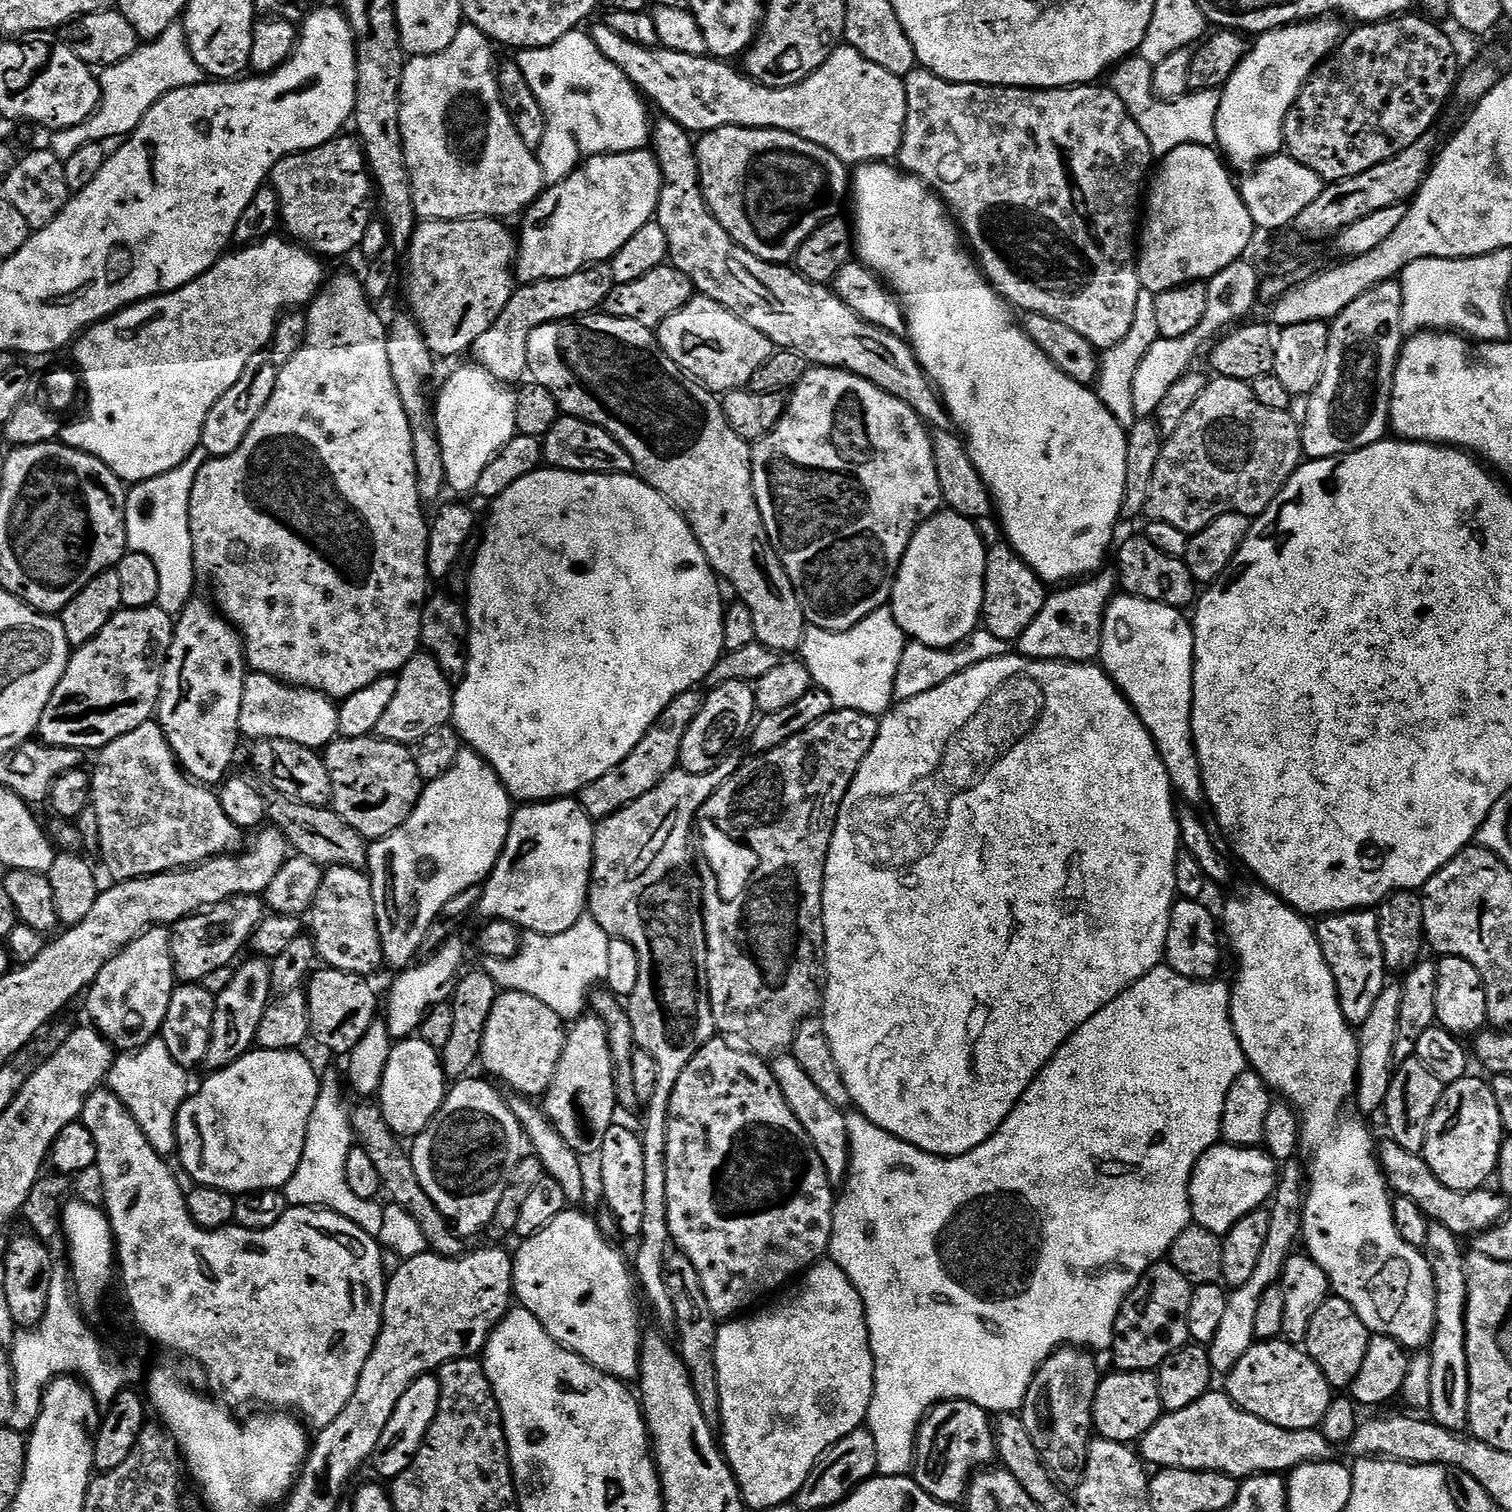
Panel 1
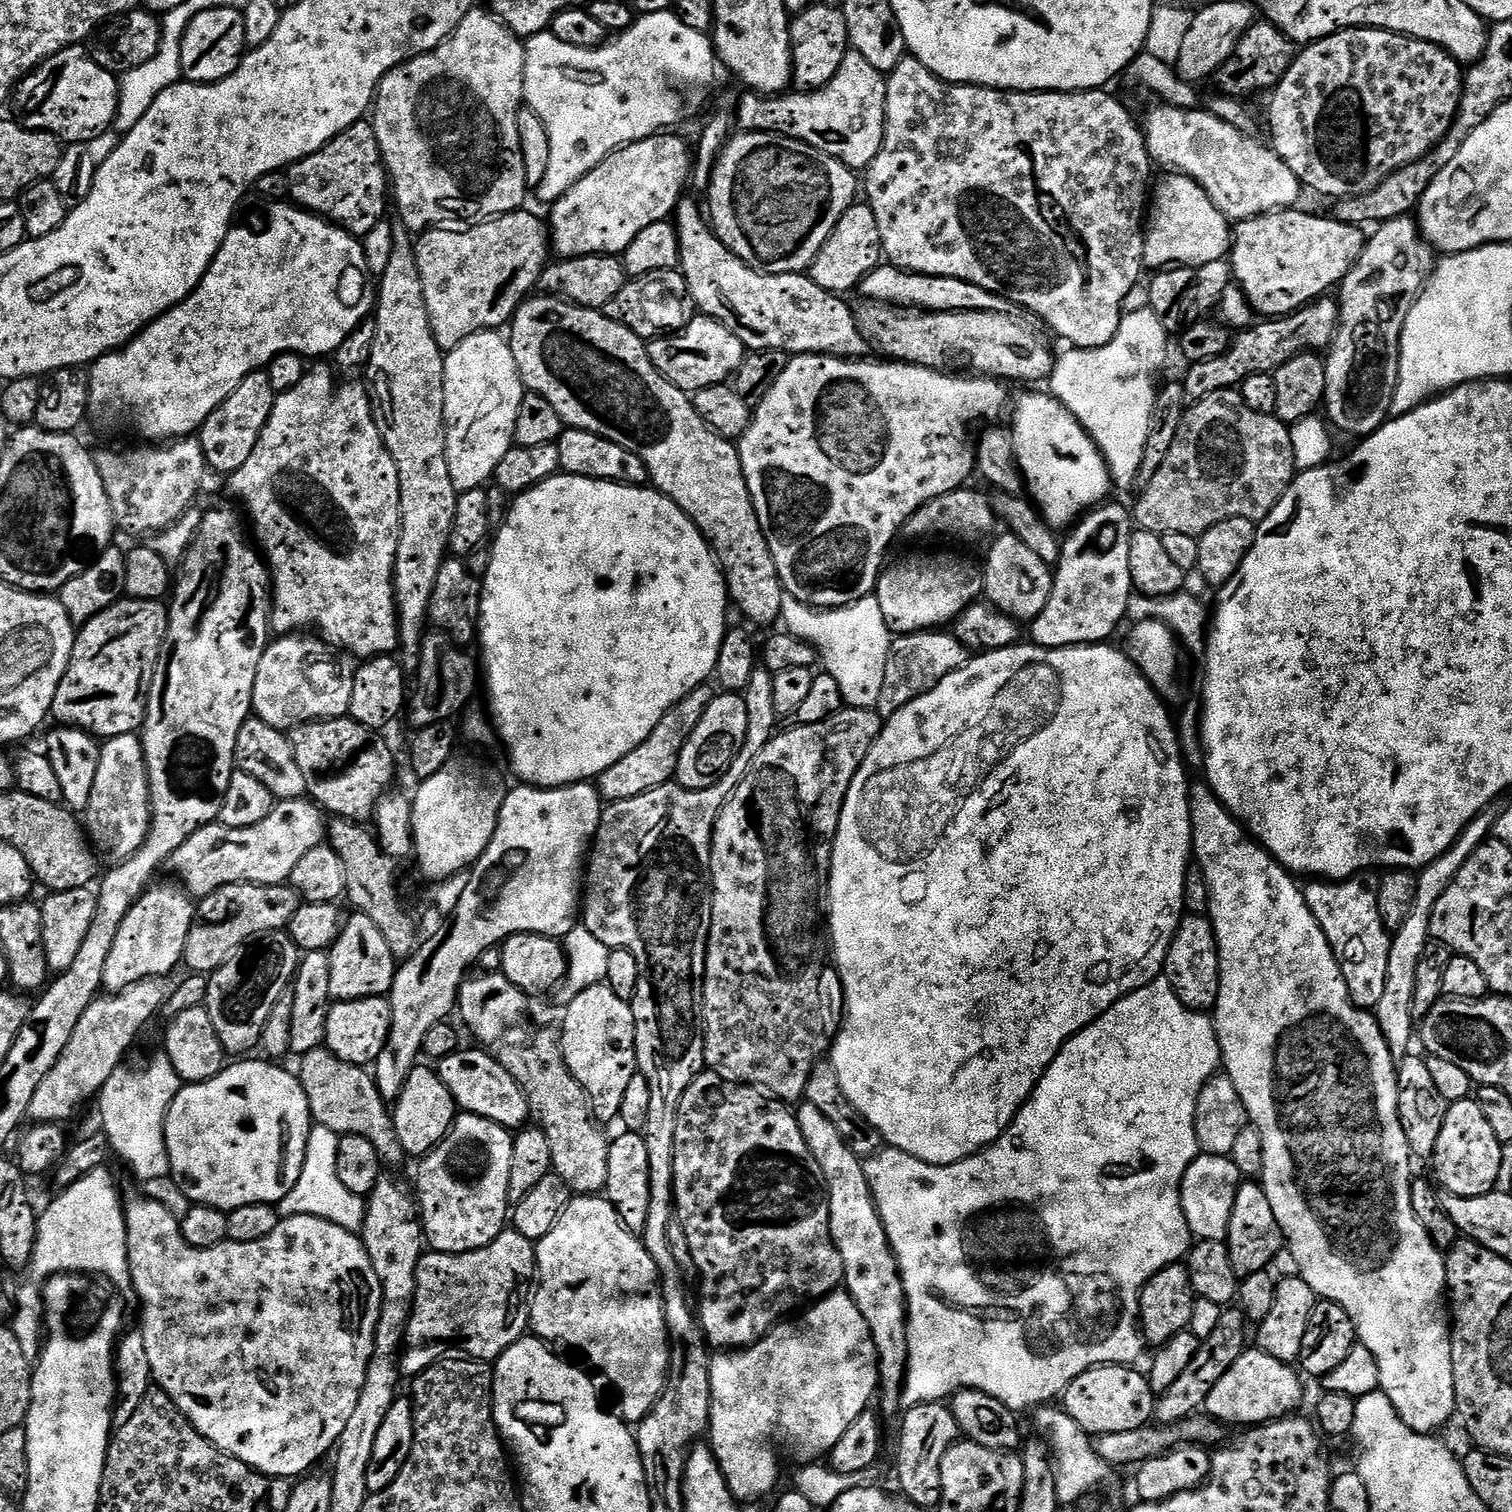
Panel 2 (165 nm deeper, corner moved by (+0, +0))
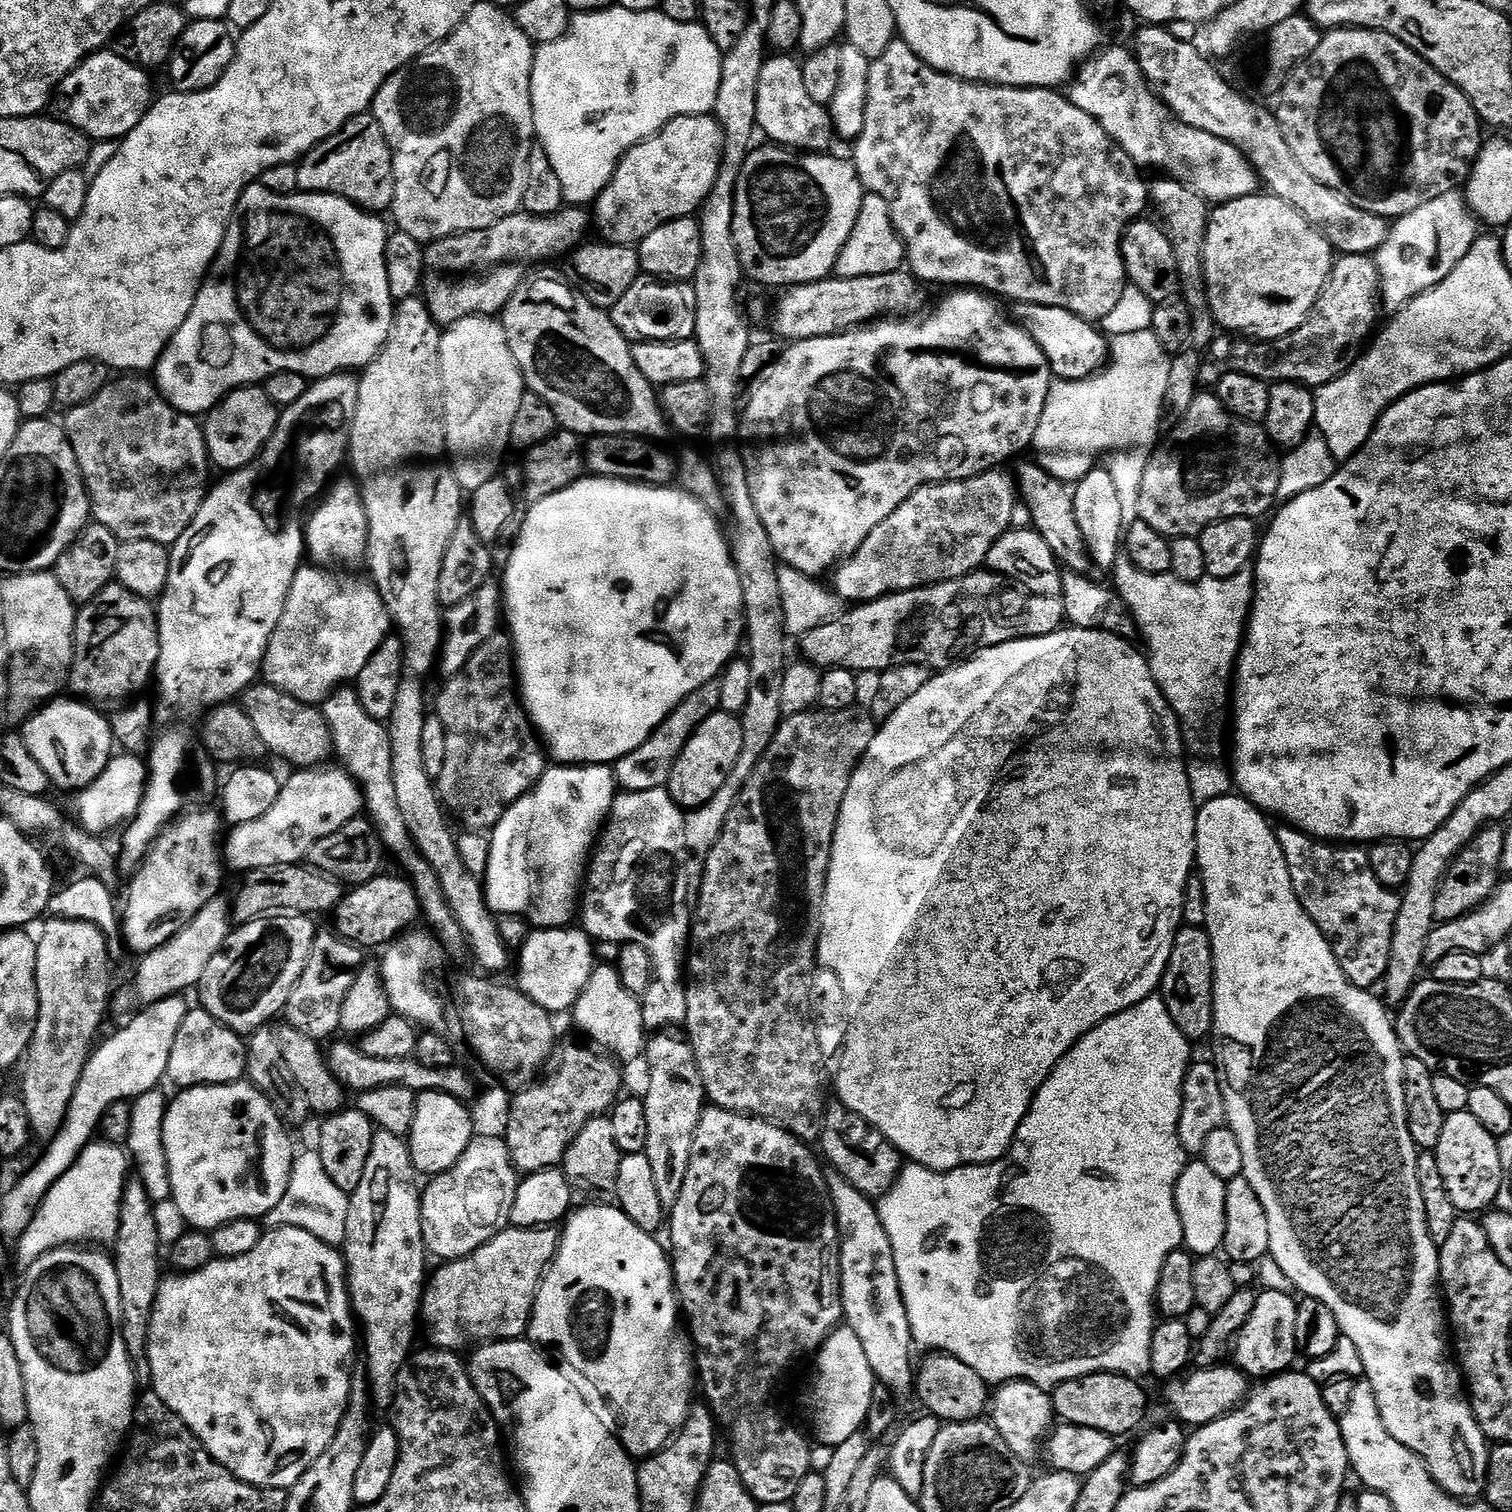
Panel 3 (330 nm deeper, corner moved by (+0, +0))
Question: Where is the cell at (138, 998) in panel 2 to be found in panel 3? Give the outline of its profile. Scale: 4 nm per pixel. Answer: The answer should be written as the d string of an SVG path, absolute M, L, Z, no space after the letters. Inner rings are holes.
M227 895L215 896L170 942L158 946L158 950L150 950L139 957L140 965L136 968L136 1000L140 1006L158 1003L168 996L179 996L187 993L187 988L195 989L199 985L202 974L206 974L206 966L210 966L210 958L224 948L230 931L230 900Z

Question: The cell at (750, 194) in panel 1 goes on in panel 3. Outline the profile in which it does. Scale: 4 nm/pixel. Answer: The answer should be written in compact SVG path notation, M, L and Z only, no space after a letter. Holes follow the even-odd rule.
M771 142L765 148L753 147L746 162L742 166L742 174L738 174L738 186L734 198L734 242L738 246L738 258L744 267L744 275L749 281L757 280L760 284L769 284L775 290L783 290L794 284L809 284L829 279L835 273L838 254L842 254L842 246L846 246L846 238L850 238L850 230L854 230L854 222L858 222L858 210L862 210L862 198L866 195L862 182L856 173L856 165L851 159L839 160L833 154L817 154L815 152L798 152L790 148L781 148Z

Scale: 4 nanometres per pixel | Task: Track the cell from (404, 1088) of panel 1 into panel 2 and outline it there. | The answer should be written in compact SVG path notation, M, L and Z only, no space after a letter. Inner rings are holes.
M417 1066L406 1078L400 1097L394 1102L392 1124L396 1127L398 1142L402 1142L405 1153L409 1157L423 1158L443 1142L457 1115L458 1109L454 1098L450 1090L446 1090L439 1071L432 1069L431 1072L428 1068Z

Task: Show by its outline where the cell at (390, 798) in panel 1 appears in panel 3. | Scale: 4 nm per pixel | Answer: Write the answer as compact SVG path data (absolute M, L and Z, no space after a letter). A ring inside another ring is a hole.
M257 682L242 693L242 707L246 718L254 724L258 738L262 738L265 749L293 764L293 769L315 768L323 765L327 756L333 755L332 735L328 732L323 711L317 705L303 704L274 686Z

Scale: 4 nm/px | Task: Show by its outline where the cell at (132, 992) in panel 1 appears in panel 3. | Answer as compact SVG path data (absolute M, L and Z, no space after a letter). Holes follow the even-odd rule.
M197 806L181 812L152 843L152 849L145 856L143 864L131 877L128 901L122 904L122 937L129 953L143 954L158 950L178 930L182 930L215 896L221 895L226 865L222 859L222 816L215 807Z

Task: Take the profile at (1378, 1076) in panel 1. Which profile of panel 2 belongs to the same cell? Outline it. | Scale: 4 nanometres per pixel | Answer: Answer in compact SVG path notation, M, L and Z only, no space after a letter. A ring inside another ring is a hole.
M1496 806L1482 809L1461 830L1460 837L1438 859L1430 862L1425 868L1419 869L1416 877L1418 894L1414 898L1414 910L1410 910L1410 918L1406 918L1406 923L1392 936L1390 966L1386 966L1386 987L1382 999L1378 1001L1378 1006L1374 1010L1376 1020L1380 1023L1380 1029L1393 1057L1403 1058L1409 1055L1411 1048L1408 1047L1411 1046L1412 1040L1414 1044L1414 1017L1412 1014L1414 974L1418 974L1418 962L1424 957L1424 951L1430 942L1430 914L1434 910L1438 898L1442 898L1442 894L1446 894L1446 886L1450 886L1450 882L1454 882L1458 870L1462 870L1462 866L1466 866L1466 858L1470 858L1470 854L1474 854L1474 850L1478 850L1478 846L1482 846L1485 840L1492 836L1492 827L1500 814L1501 809Z

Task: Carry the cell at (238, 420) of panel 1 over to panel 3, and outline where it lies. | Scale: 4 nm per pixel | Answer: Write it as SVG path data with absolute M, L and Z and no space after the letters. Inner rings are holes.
M249 386L247 388L236 388L229 392L211 412L207 413L202 427L204 437L208 443L208 459L213 465L221 468L221 473L229 474L247 466L266 446L267 440L275 432L278 417L278 409L274 402L265 394L263 387Z

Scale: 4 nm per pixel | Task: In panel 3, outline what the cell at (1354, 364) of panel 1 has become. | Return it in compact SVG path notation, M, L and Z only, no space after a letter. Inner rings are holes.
M1461 191L1447 192L1442 198L1434 198L1426 202L1426 206L1418 206L1418 210L1410 210L1410 214L1397 216L1391 221L1386 242L1374 254L1376 269L1380 272L1380 290L1385 305L1403 306L1415 296L1429 292L1443 282L1454 270L1454 266L1470 250L1478 235L1478 221L1468 206L1468 201Z

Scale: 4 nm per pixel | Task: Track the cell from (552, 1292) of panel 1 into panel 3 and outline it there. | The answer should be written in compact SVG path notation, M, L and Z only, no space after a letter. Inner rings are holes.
M588 1202L585 1205L585 1208L577 1207L569 1212L563 1221L560 1232L560 1248L556 1252L556 1257L552 1259L552 1263L548 1265L548 1271L545 1272L543 1280L540 1281L540 1288L536 1291L536 1301L532 1307L532 1321L528 1324L526 1336L529 1341L535 1342L545 1349L557 1348L561 1358L578 1375L585 1376L612 1403L612 1408L616 1411L617 1418L620 1419L620 1432L618 1428L620 1443L624 1445L629 1456L647 1458L663 1450L672 1441L673 1436L688 1420L688 1413L694 1407L694 1399L692 1400L694 1352L690 1347L689 1337L682 1327L682 1309L678 1303L672 1265L666 1248L664 1252L663 1246L656 1241L657 1237L653 1233L643 1232L638 1226L634 1226L634 1222L630 1222L628 1215L619 1206L613 1206L608 1202Z

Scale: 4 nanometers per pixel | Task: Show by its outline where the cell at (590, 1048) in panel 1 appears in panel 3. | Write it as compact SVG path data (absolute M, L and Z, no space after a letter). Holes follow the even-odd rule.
M597 963L590 974L590 982L586 982L586 990L582 990L570 1016L576 1019L577 1026L593 1040L589 1040L593 1045L607 1050L617 1061L640 1060L645 1055L644 1005L641 997L630 994L630 990L622 986L622 978L615 963Z

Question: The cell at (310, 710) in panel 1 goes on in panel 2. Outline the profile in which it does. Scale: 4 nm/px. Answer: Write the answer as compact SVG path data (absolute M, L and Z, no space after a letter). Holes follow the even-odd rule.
M293 634L273 639L258 662L258 674L254 674L252 710L255 719L266 722L274 730L287 733L311 720L338 720L348 716L350 694L354 690L354 674L358 664L347 652L333 648L316 634Z

